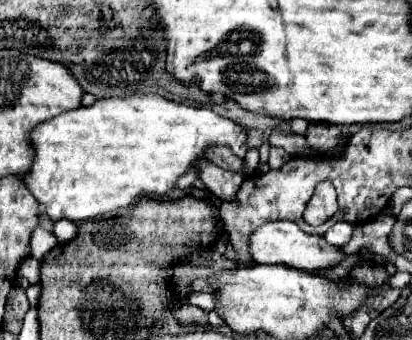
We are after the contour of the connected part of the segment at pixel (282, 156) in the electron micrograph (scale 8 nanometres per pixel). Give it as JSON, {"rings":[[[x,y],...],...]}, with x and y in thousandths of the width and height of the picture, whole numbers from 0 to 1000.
{"rings":[[[655,432],[655,468],[650,468],[655,497],[680,497],[699,468],[704,456],[684,432]]]}

